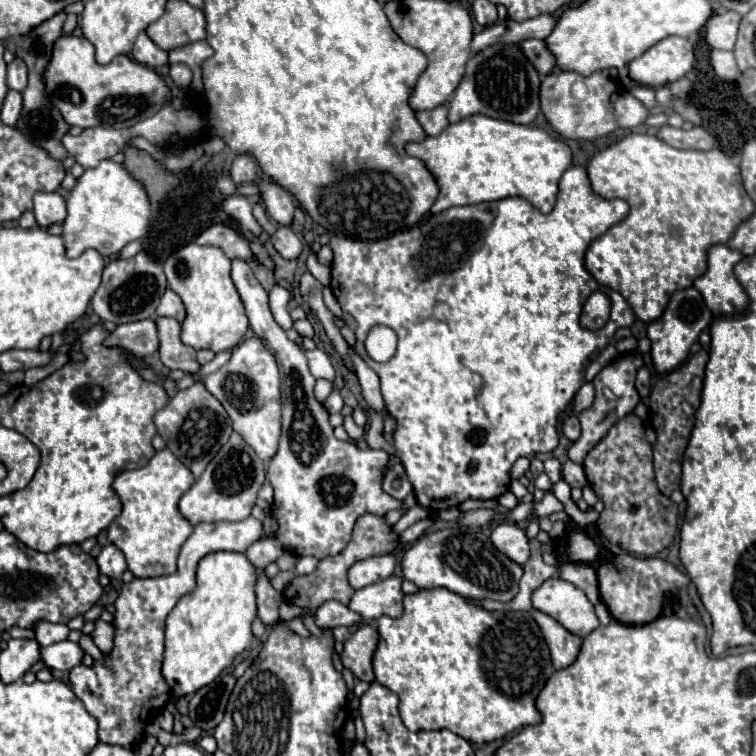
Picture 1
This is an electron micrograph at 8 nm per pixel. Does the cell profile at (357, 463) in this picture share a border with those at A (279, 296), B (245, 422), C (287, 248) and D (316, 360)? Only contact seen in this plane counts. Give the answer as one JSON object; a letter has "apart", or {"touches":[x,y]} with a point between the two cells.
{"A":{"touches":[272,313]},"B":{"touches":[279,390]},"C":"apart","D":{"touches":[307,359]}}

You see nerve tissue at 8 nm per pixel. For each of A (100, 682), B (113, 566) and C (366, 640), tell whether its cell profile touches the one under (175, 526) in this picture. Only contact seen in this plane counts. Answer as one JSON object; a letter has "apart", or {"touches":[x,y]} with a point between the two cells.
{"A":{"touches":[175,563]},"B":{"touches":[122,553]},"C":"apart"}

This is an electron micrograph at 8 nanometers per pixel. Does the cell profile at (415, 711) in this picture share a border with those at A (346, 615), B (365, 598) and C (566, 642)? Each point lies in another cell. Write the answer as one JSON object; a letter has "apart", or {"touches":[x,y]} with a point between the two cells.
{"A":"apart","B":{"touches":[397,617]},"C":{"touches":[543,638]}}

